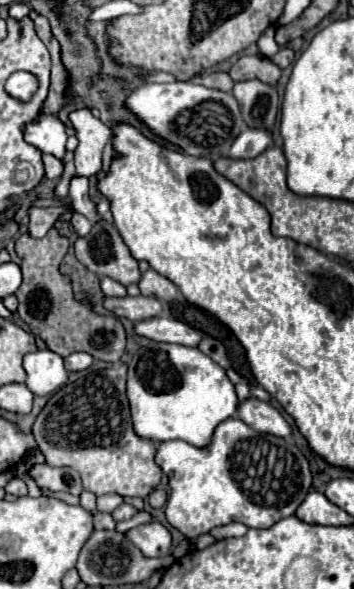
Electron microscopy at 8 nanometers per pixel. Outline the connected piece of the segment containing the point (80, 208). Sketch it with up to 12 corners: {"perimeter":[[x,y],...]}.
{"perimeter":[[73,177],[71,205],[92,222],[102,219],[87,195],[87,179]]}

